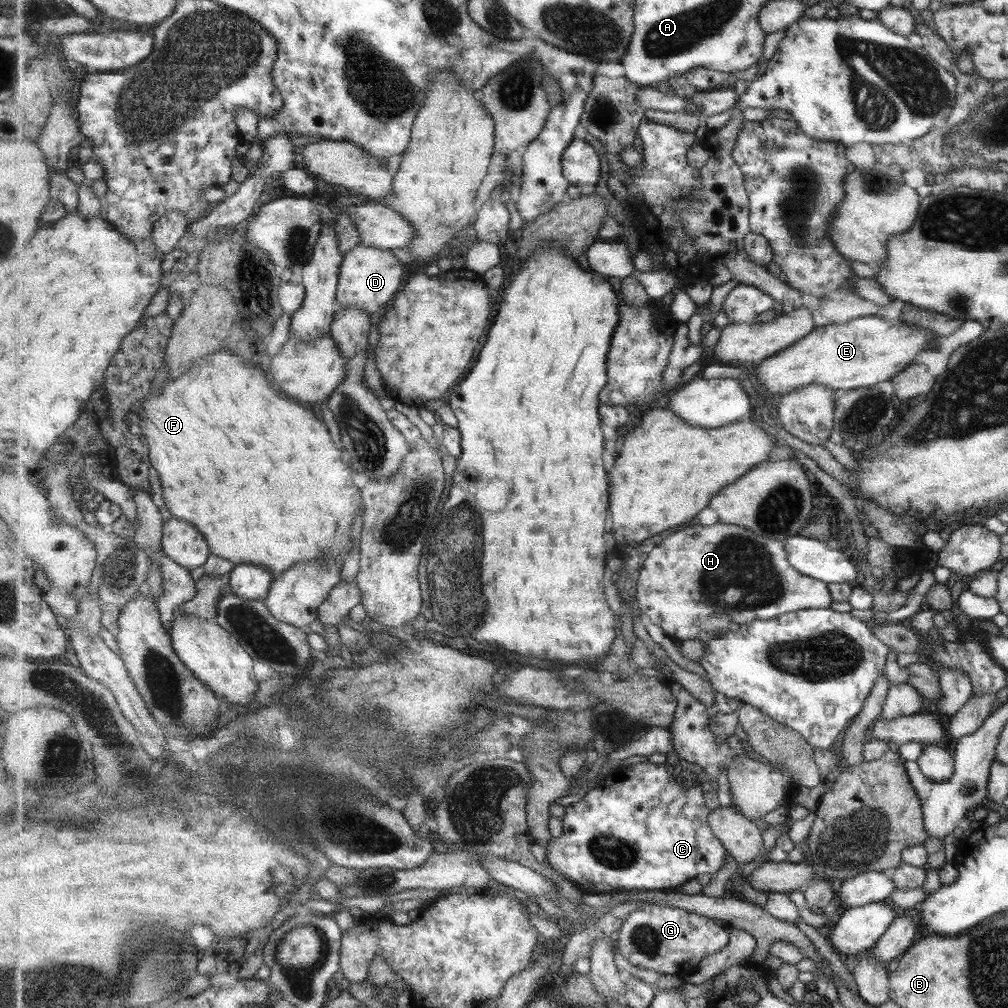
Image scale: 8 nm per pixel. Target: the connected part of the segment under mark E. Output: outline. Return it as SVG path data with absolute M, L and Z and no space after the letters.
M865 316L845 324L831 323L815 327L793 346L766 358L756 366L756 378L773 398L782 398L799 388L819 385L835 390L854 390L874 386L890 378L913 362L913 357L935 339L928 330L917 326L893 326L881 318Z

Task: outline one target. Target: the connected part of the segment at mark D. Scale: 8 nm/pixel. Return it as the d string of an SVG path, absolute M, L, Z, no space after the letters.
M360 244L343 259L338 284L338 303L341 308L358 308L366 310L369 314L379 312L393 296L401 290L405 270L390 250L381 250L374 246Z

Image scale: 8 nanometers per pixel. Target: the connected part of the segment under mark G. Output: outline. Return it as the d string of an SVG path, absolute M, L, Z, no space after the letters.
M642 903L638 910L630 913L629 917L624 920L621 929L616 933L616 940L617 952L633 966L648 968L663 974L685 976L693 974L693 970L699 966L699 962L705 956L717 954L729 944L729 930L726 925L719 924L715 919L684 910L683 908Z

